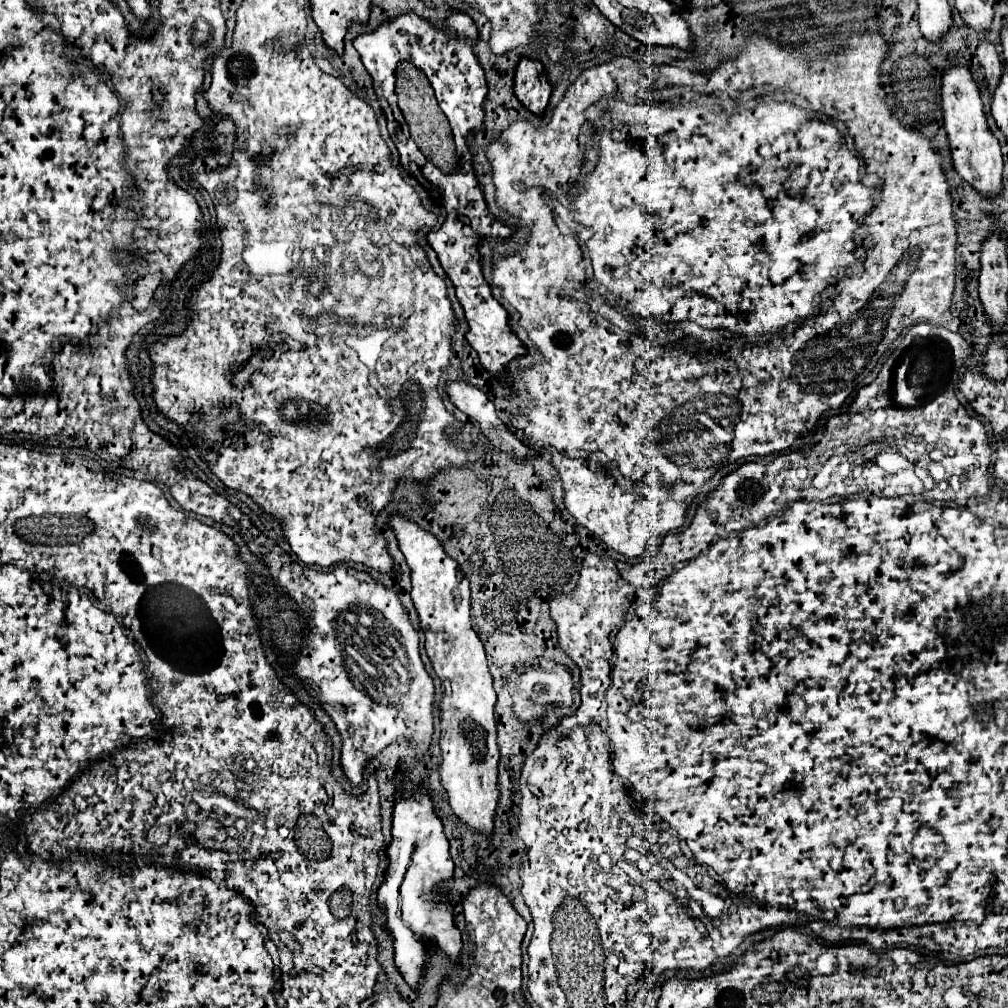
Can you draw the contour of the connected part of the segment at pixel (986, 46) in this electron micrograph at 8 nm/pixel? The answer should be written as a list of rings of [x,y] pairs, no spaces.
[[[982,40],[978,44],[976,56],[978,56],[978,62],[984,68],[984,76],[988,80],[990,92],[994,92],[994,88],[996,88],[996,84],[1000,80],[1000,74],[1002,74],[1002,62],[1000,62],[1000,56],[996,52],[996,46],[992,42],[988,42],[988,40]]]

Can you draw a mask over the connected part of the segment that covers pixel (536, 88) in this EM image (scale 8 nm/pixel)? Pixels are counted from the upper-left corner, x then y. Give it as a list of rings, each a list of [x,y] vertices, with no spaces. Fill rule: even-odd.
[[[522,56],[516,66],[514,92],[530,112],[542,114],[552,94],[552,84],[548,82],[544,64]]]

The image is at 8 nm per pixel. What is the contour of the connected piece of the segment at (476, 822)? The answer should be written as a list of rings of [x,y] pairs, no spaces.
[[[402,514],[388,518],[398,546],[412,572],[412,602],[420,616],[426,636],[426,654],[434,672],[442,680],[444,700],[440,704],[442,720],[442,766],[440,778],[448,792],[454,814],[470,828],[484,834],[492,832],[492,818],[498,802],[498,744],[494,704],[496,692],[486,664],[484,644],[472,628],[470,620],[470,580],[458,562],[446,554],[440,540]]]

